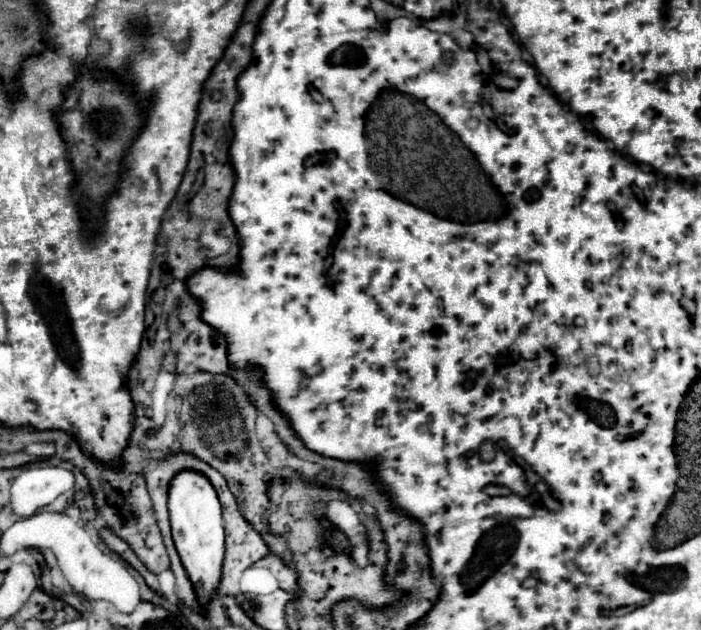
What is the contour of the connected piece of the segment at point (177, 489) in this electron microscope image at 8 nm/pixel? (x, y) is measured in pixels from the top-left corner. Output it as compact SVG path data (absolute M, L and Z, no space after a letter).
M183 469L175 473L169 483L169 519L173 529L173 541L183 561L183 567L195 585L199 601L205 603L211 595L215 595L215 587L221 577L225 535L217 491L203 473L195 469Z

